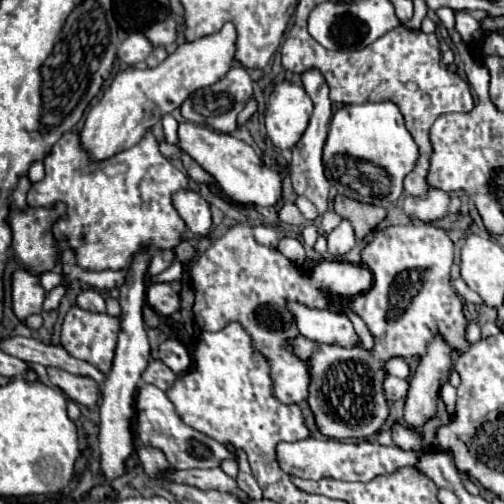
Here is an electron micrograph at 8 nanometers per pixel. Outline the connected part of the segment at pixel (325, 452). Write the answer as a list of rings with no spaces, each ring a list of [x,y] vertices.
[[[305,438],[299,442],[281,442],[275,448],[277,462],[283,472],[309,478],[309,480],[321,480],[321,478],[335,478],[335,480],[361,480],[369,482],[375,476],[389,476],[397,472],[403,466],[417,466],[421,452],[419,450],[403,450],[399,446],[381,446],[377,442],[339,442],[339,440],[317,440],[317,438]]]

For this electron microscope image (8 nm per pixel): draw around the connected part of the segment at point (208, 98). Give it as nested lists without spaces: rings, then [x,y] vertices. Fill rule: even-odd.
[[[233,66],[225,78],[221,78],[219,82],[199,88],[197,92],[193,92],[181,106],[181,116],[185,120],[191,120],[195,124],[203,124],[209,126],[217,132],[235,132],[237,128],[237,114],[243,110],[245,102],[253,96],[253,86],[251,86],[251,78],[247,74],[247,70],[243,66]]]

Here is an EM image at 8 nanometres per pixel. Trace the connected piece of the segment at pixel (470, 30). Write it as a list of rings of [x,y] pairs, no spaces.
[[[466,11],[455,12],[455,28],[466,44],[478,42],[483,36],[478,21]]]

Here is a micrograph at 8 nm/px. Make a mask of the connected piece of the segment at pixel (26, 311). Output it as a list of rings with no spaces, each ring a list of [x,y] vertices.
[[[17,270],[13,274],[13,312],[19,320],[25,320],[31,314],[43,312],[45,288],[39,278],[27,270]]]

